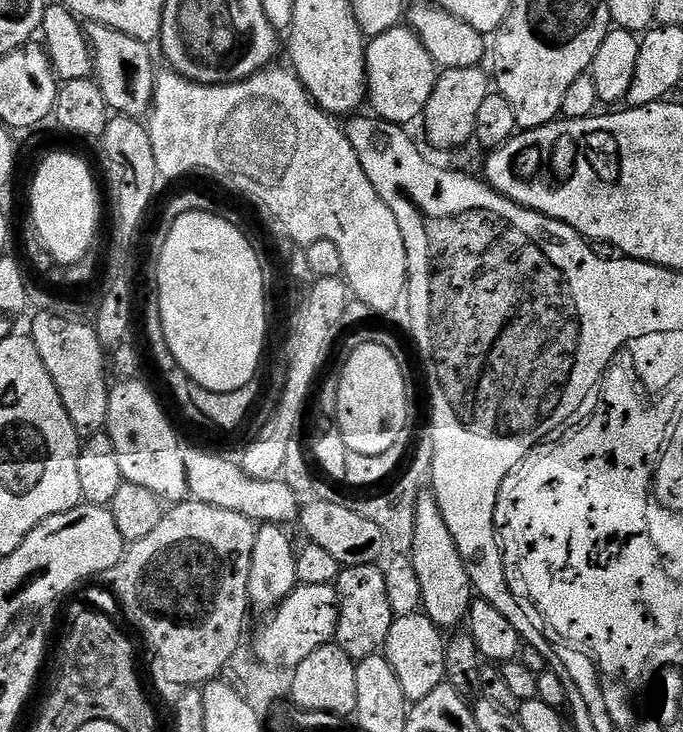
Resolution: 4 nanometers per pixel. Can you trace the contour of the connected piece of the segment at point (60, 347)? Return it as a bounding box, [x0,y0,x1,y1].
[31,312,110,438]

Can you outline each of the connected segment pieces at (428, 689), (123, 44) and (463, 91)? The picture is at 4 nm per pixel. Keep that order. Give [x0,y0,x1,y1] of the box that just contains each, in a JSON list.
[[382,611,445,702],[84,23,156,117],[422,67,490,152]]

